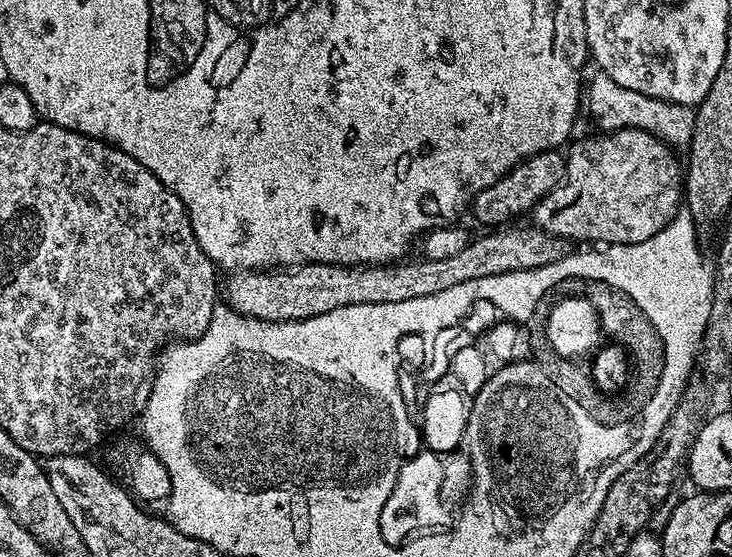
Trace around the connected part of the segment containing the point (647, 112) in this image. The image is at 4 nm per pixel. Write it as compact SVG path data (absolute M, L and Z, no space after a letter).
M596 74L592 81L586 84L586 112L592 115L601 133L617 132L623 128L637 128L654 134L659 140L673 149L683 149L694 134L696 108L690 104L672 104L669 100L659 100L646 94L638 94L638 90L626 90L626 86L618 86L614 78Z

